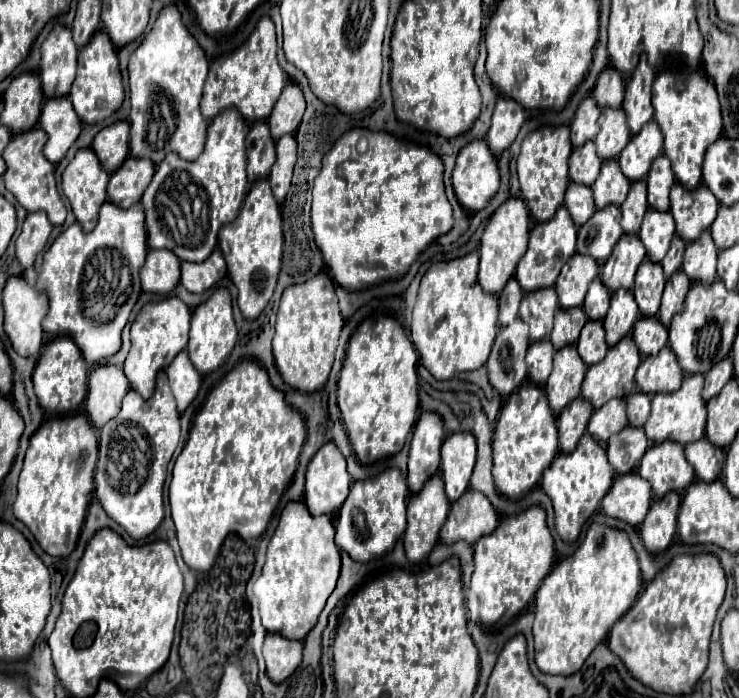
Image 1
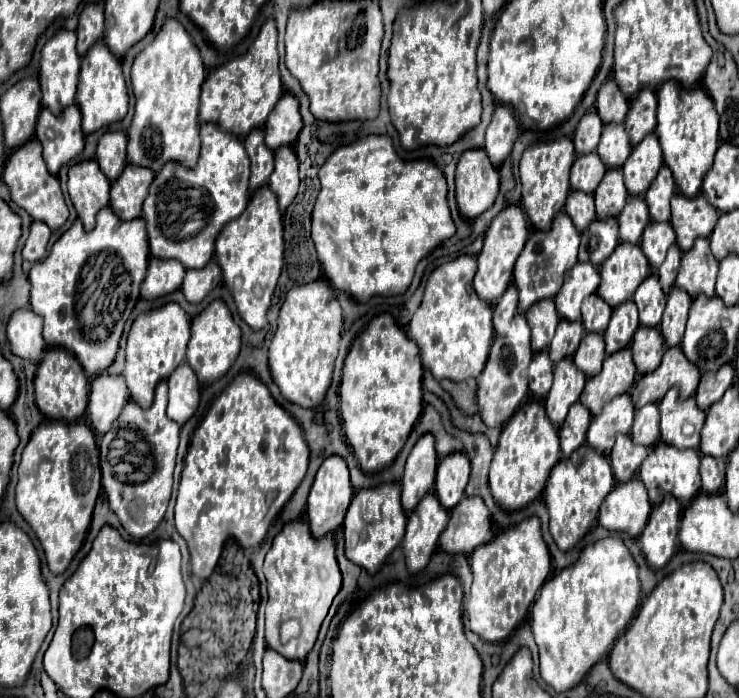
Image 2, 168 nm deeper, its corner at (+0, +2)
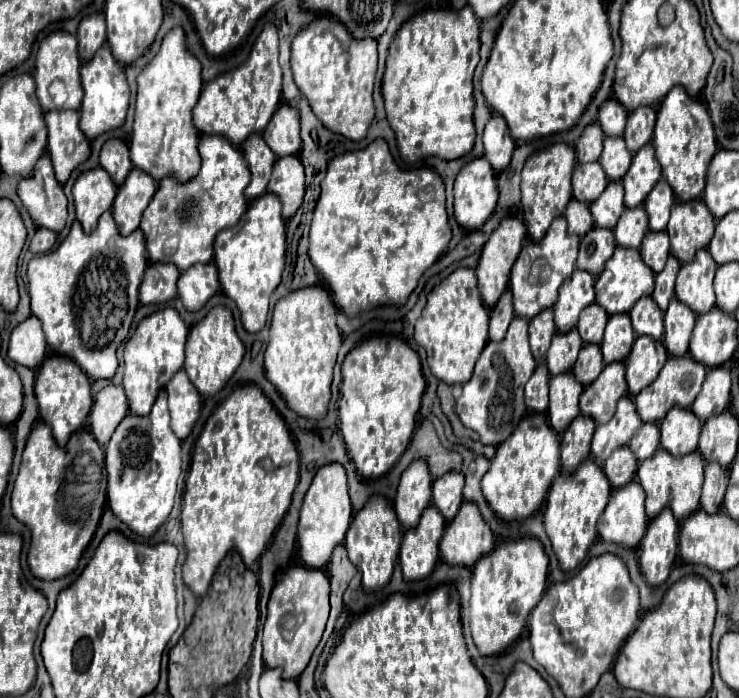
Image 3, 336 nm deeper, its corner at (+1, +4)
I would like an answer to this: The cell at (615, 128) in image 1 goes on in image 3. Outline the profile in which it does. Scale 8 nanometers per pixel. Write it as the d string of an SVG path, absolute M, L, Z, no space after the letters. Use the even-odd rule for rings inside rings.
M622 136L604 138L604 150L600 154L600 164L610 180L620 180L626 174L630 160L632 160L632 154L630 150L626 150L626 142Z

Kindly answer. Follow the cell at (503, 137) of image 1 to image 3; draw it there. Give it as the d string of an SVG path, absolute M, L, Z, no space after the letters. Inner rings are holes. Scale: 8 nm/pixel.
M500 114L492 116L484 128L484 156L496 172L502 172L510 164L514 148L516 144L514 138L510 138L506 120Z

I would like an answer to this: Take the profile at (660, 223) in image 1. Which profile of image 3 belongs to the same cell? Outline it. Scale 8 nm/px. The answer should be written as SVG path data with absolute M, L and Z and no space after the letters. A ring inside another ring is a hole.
M648 230L646 238L642 240L640 254L642 260L658 274L666 266L666 260L670 256L670 240L666 238L666 232Z

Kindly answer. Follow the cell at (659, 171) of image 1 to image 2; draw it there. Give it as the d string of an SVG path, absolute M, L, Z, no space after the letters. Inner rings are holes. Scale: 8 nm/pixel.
M663 166L657 174L657 178L651 182L649 190L645 192L645 202L649 208L649 216L653 222L669 222L669 200L675 194L675 182L671 176L671 170Z

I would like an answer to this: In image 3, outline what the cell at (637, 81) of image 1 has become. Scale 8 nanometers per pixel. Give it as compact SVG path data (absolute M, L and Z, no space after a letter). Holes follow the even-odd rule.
M640 106L628 114L628 124L624 130L626 146L632 154L636 154L644 144L652 140L656 124L656 108L654 106Z

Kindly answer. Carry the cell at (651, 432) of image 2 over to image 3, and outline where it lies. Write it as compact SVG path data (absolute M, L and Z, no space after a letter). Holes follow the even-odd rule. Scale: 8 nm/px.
M656 422L642 424L638 434L630 440L630 448L640 462L650 458L658 446L660 446L660 428Z

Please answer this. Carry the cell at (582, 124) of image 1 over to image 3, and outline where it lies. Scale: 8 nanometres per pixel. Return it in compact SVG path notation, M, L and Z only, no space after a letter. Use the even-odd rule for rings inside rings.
M592 122L590 126L586 126L586 130L582 132L582 136L576 142L578 164L598 160L600 152L602 152L602 140L604 140L604 132L598 126L598 122Z

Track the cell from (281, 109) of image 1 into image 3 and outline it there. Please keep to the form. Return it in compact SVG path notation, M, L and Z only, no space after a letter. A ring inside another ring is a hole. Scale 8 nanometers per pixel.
M280 104L274 112L274 118L268 122L262 138L270 146L270 150L282 158L288 154L298 154L300 150L300 118L294 106Z

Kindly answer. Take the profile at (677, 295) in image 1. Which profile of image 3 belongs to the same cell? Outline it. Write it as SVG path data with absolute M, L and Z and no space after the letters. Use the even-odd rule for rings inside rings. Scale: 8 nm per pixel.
M678 298L670 300L664 312L664 346L670 356L684 356L688 352L688 340L696 324L696 314Z

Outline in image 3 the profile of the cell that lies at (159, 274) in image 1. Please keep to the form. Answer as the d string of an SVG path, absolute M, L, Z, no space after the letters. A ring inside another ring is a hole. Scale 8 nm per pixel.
M152 262L146 268L140 286L140 304L164 304L176 296L176 282L180 272L174 264Z

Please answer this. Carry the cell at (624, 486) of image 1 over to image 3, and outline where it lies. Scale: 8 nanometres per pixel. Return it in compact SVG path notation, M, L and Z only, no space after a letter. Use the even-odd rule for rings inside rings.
M636 480L622 486L622 490L614 490L606 510L598 518L600 538L606 542L624 544L628 548L638 548L638 542L648 526L644 502L646 492Z

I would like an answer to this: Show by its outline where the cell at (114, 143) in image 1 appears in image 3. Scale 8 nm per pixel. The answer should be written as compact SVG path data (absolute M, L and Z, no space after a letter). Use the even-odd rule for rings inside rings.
M108 138L100 152L100 166L110 174L116 186L126 180L126 174L132 170L128 146L120 138Z

